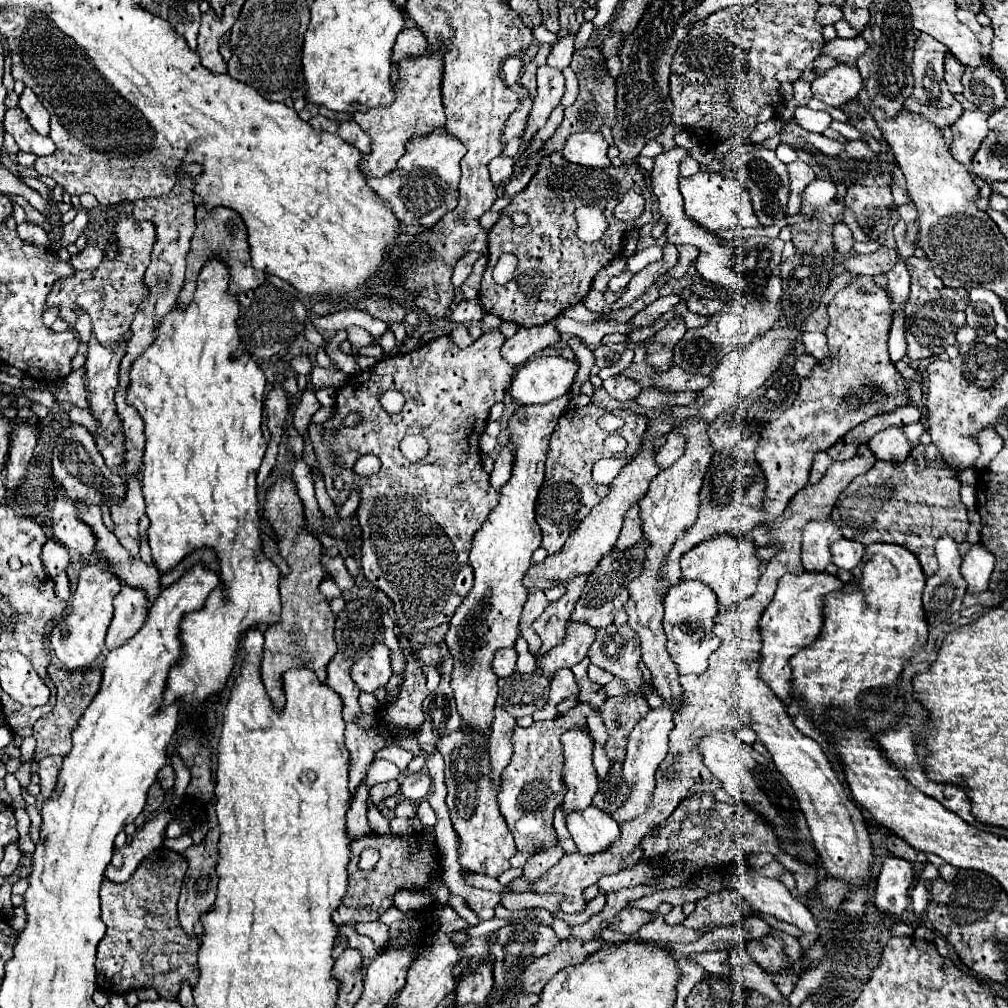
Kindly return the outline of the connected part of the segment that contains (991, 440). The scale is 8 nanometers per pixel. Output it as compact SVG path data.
M983 429L977 433L977 443L979 443L979 457L975 459L975 467L981 471L989 465L989 461L1003 449L1003 439L997 435L995 429Z

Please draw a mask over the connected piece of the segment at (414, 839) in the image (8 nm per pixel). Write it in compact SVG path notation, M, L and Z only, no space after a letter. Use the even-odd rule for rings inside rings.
M371 833L371 835L365 835L361 839L355 839L355 841L351 841L351 861L347 865L349 885L347 885L347 891L341 899L341 905L331 915L331 921L335 925L355 925L355 923L359 923L359 917L365 915L365 911L369 911L369 905L375 911L375 915L381 915L389 907L393 907L393 897L397 891L423 889L427 883L437 879L439 869L441 869L441 865L439 865L437 845L435 845L435 841L431 843L431 839L427 835L423 837L423 833L411 833L407 837L401 837L395 833L389 833L389 835ZM367 847L377 849L381 853L381 859L371 871L361 871L357 867L359 853ZM361 901L365 901L363 909L361 909Z

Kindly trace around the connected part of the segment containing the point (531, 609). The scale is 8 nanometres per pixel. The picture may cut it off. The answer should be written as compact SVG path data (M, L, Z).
M533 590L529 592L528 599L523 606L519 626L520 636L526 640L532 654L536 654L542 645L542 641L535 633L532 623L541 615L549 603L543 591Z

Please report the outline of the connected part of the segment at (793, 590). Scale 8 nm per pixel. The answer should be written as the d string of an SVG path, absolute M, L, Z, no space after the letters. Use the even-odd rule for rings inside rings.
M825 571L821 573L787 573L779 579L775 599L767 605L759 619L761 631L761 667L759 677L773 689L773 693L787 705L791 701L791 665L789 659L803 647L811 645L823 625L823 597L831 591L839 591L843 583Z

